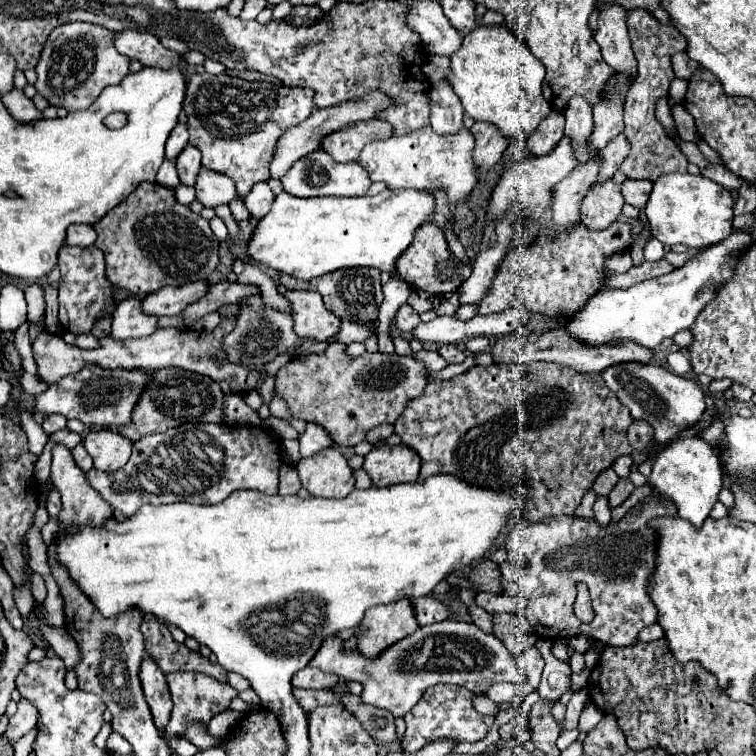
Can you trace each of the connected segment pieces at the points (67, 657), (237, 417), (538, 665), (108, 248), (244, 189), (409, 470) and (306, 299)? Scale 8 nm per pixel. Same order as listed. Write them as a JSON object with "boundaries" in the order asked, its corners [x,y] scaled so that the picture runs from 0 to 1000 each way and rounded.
{"boundaries":[[[[56,821],[50,824],[50,829],[53,829],[56,840],[63,845],[66,856],[71,858],[71,864],[85,874],[87,888],[98,885],[101,877],[103,877],[103,872],[106,872],[108,866],[106,866],[106,861],[103,861],[103,851],[98,851],[98,845],[87,837],[87,832],[69,832],[69,829],[58,827]]],[[[304,517],[296,522],[294,544],[296,544],[296,557],[302,562],[328,562],[328,560],[331,562],[347,562],[347,557],[341,554],[341,546],[336,541],[331,541],[323,533],[320,522],[315,522],[315,520]]],[[[701,856],[693,861],[693,866],[688,869],[688,880],[690,885],[696,888],[696,898],[701,906],[712,906],[714,903],[714,893],[717,893],[717,885],[720,885],[720,874],[712,864],[709,856]]],[[[185,242],[164,269],[159,269],[148,279],[143,279],[130,295],[124,295],[124,303],[130,308],[124,324],[140,340],[140,366],[148,372],[151,380],[167,382],[175,390],[190,393],[220,377],[243,377],[251,372],[267,372],[288,351],[291,321],[283,313],[278,295],[267,284],[254,282],[249,271],[233,269],[230,250],[214,247],[209,242]]],[[[265,97],[249,102],[249,118],[243,131],[243,147],[249,155],[249,189],[267,200],[267,221],[288,226],[310,237],[315,250],[315,263],[323,263],[331,255],[331,247],[341,239],[354,239],[354,218],[360,213],[368,181],[386,165],[399,163],[415,142],[415,120],[410,118],[381,118],[376,112],[362,112],[362,107],[323,107],[304,99],[278,99]]],[[[537,589],[495,591],[481,604],[481,623],[489,628],[495,644],[545,639],[556,626],[556,604]]],[[[378,385],[376,393],[386,403],[389,438],[399,446],[434,451],[447,440],[450,422],[444,422],[426,401],[426,390],[415,385]]]]}

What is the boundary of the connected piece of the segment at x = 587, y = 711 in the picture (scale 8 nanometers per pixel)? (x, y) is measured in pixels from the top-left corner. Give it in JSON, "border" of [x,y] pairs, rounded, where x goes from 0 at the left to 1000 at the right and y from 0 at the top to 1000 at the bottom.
{"border":[[[778,933],[778,935],[772,935],[772,940],[770,940],[770,946],[767,946],[765,964],[772,967],[772,970],[778,970],[778,967],[783,967],[783,964],[788,962],[788,956],[791,956],[796,948],[799,948],[799,943],[796,943],[791,935]]]}

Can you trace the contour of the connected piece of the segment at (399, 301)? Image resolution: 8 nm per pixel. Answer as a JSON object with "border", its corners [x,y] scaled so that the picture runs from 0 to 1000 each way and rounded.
{"border":[[[516,369],[516,374],[508,377],[508,398],[503,403],[503,417],[500,417],[500,456],[505,467],[519,467],[521,464],[521,454],[516,448],[516,430],[521,427],[521,417],[526,414],[526,409],[540,398],[542,390],[542,380],[534,372],[524,372]]]}

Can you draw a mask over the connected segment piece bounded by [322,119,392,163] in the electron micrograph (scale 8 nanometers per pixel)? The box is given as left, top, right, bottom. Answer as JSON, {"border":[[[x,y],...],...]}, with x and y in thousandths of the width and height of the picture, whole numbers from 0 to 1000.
{"border":[[[487,157],[463,168],[447,171],[426,184],[426,197],[442,208],[442,213],[471,213],[484,189],[519,181],[516,163],[505,157]]]}

